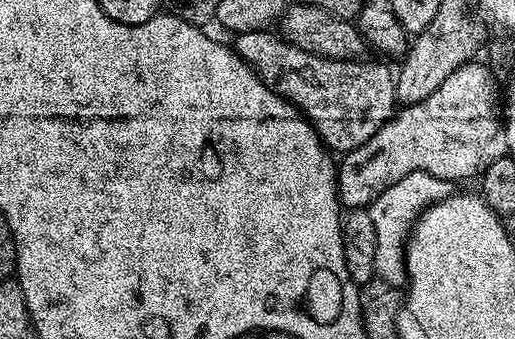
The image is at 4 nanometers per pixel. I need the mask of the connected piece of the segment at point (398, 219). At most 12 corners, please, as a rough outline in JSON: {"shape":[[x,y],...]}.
{"shape":[[414,172],[368,207],[376,225],[374,274],[407,282],[406,240],[452,183]]}

